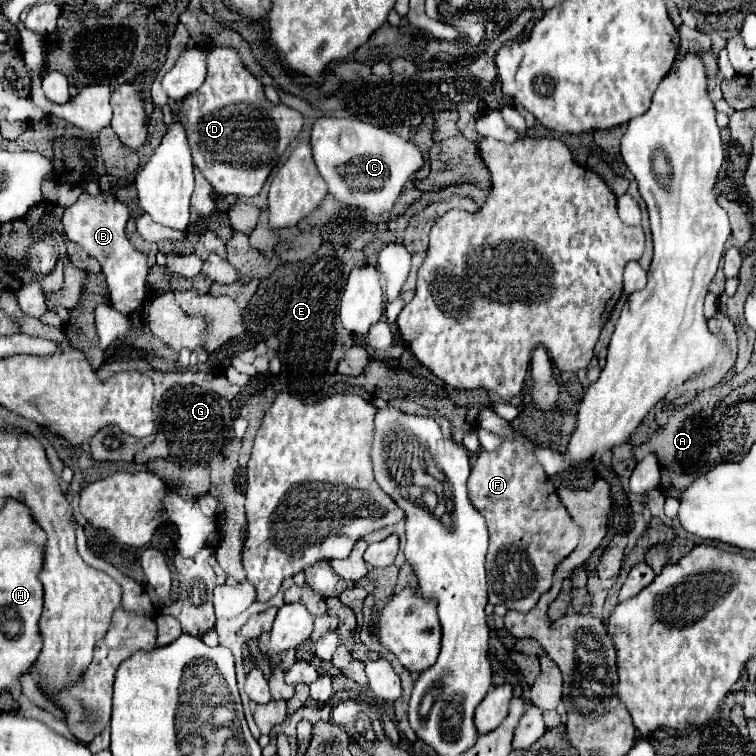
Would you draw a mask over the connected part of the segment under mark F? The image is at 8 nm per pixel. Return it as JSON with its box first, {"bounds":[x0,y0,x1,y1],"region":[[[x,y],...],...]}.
{"bounds":[468,439,580,613],"region":[[[528,439],[502,441],[496,451],[480,451],[468,479],[470,503],[486,519],[490,547],[486,553],[488,603],[526,613],[552,587],[556,565],[578,545],[580,525],[568,515],[556,487],[538,465]]]}

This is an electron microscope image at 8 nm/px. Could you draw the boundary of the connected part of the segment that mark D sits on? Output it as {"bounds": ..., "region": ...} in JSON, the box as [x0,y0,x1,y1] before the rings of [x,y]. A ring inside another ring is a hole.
{"bounds":[174,47,302,195],"region":[[[214,47],[208,51],[208,77],[204,85],[192,95],[178,101],[174,107],[178,121],[186,129],[194,165],[202,171],[202,175],[220,195],[258,195],[274,165],[282,157],[284,149],[302,129],[302,115],[286,105],[272,105],[264,95],[262,83],[242,65],[238,53],[226,47]]]}

